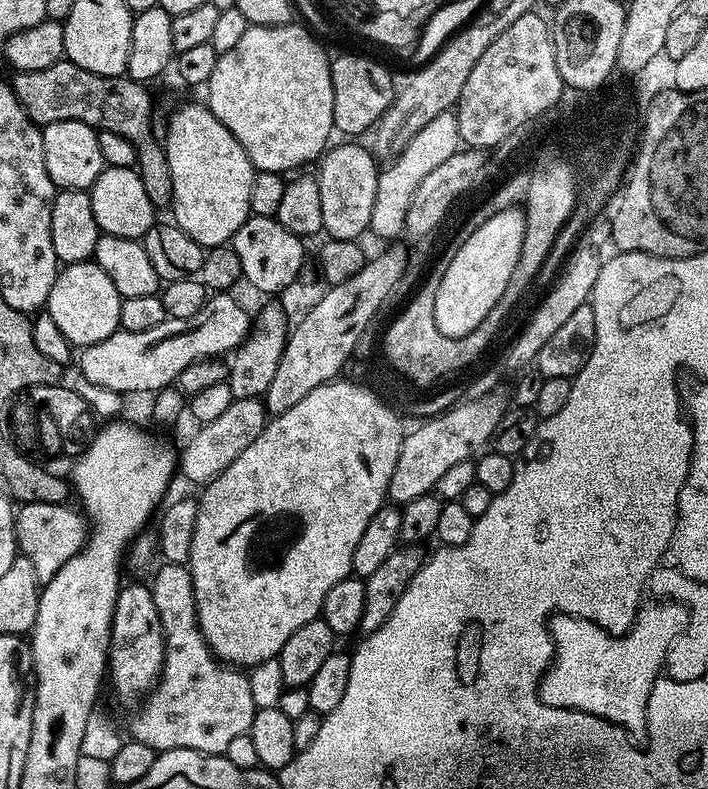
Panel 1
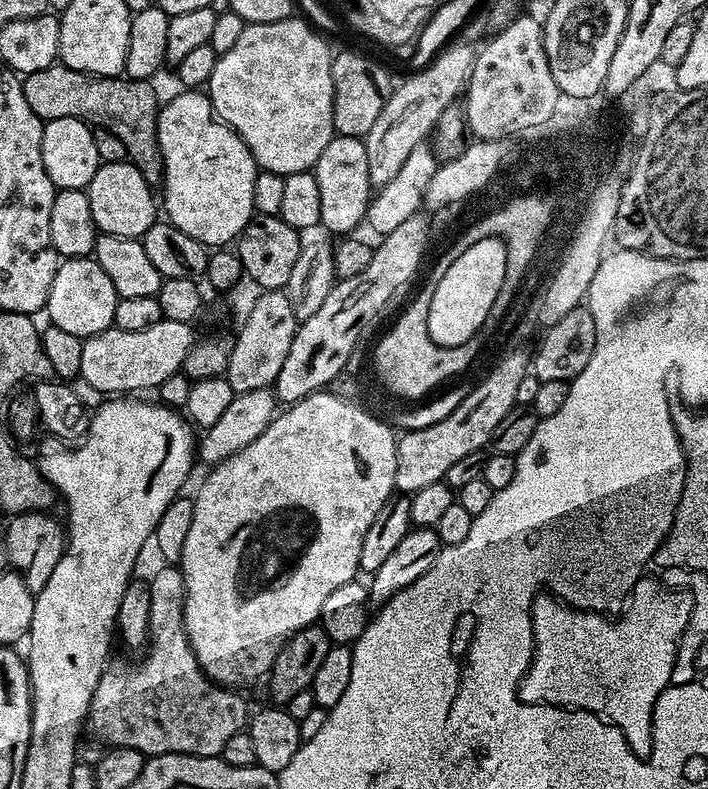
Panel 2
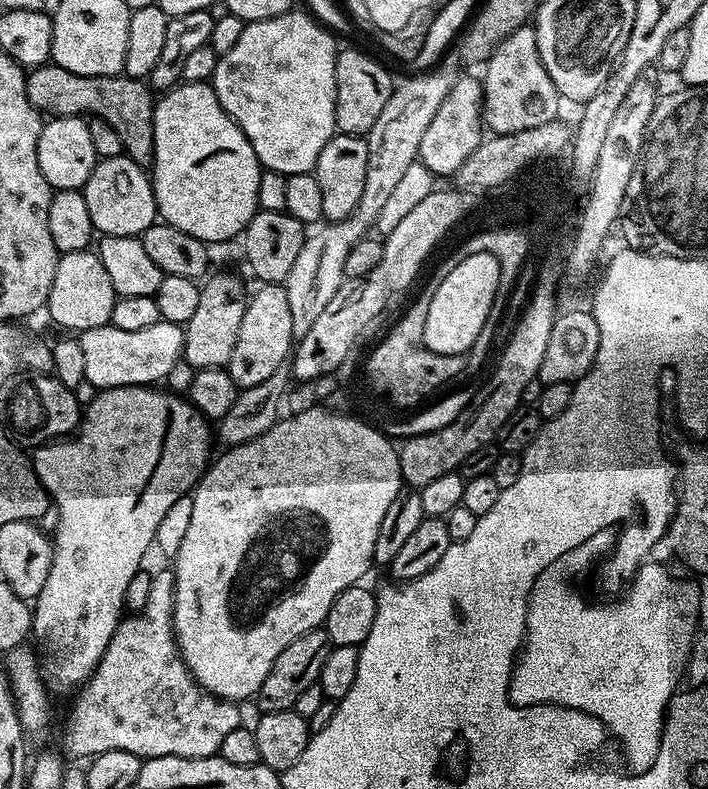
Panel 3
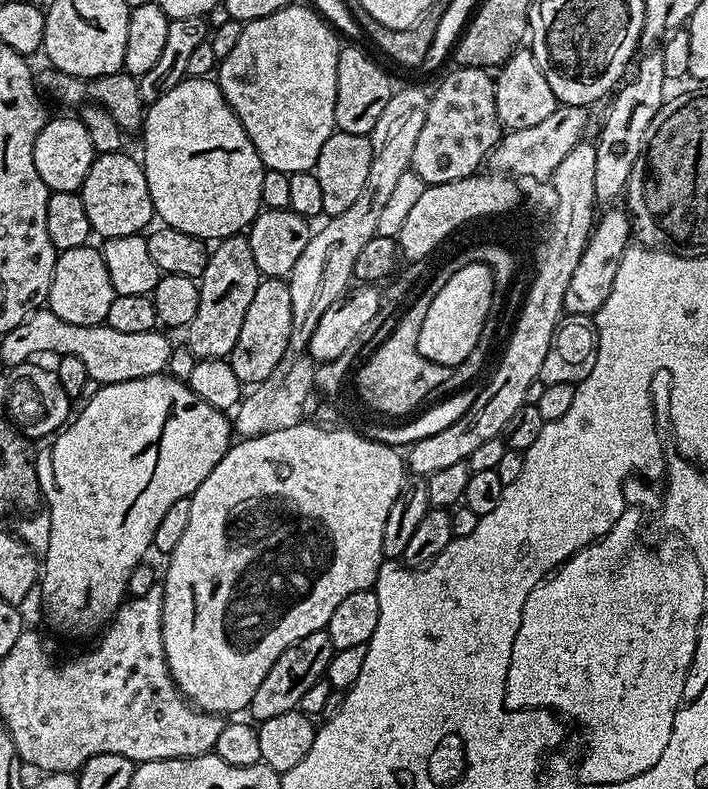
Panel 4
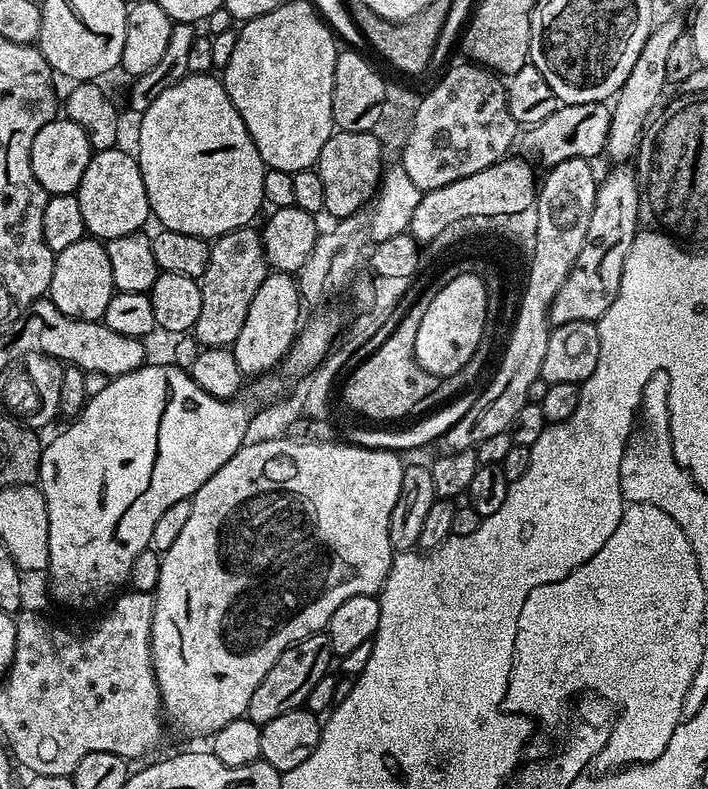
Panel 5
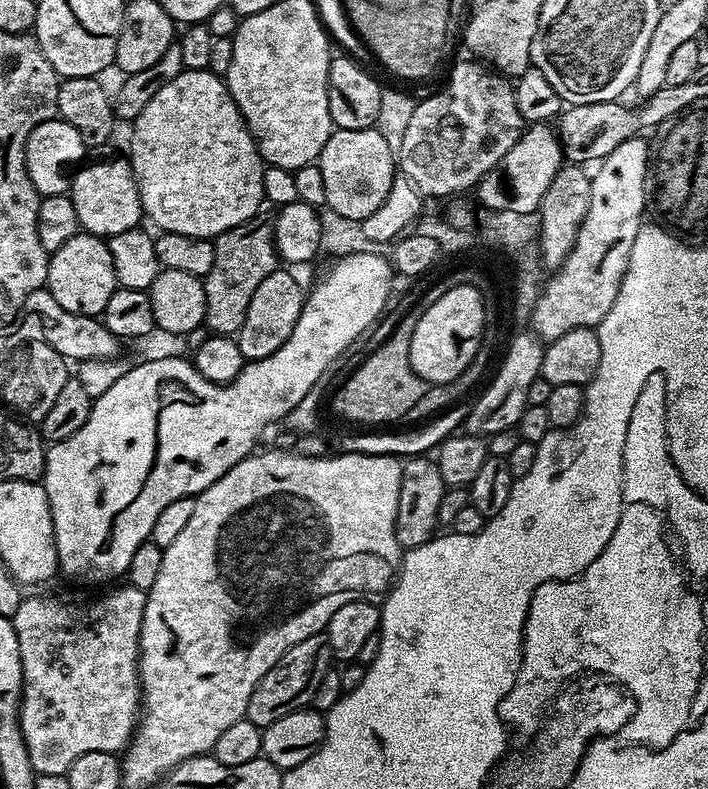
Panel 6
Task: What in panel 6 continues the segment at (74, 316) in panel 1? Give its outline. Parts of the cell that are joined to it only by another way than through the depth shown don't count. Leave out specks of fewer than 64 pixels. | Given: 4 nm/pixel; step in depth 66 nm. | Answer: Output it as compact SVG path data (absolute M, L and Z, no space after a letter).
M83 230L77 232L70 242L66 242L66 246L49 255L46 287L50 294L54 294L54 302L58 302L62 310L99 317L106 310L106 302L110 302L110 294L114 294L118 287L114 258L110 258L107 239Z

